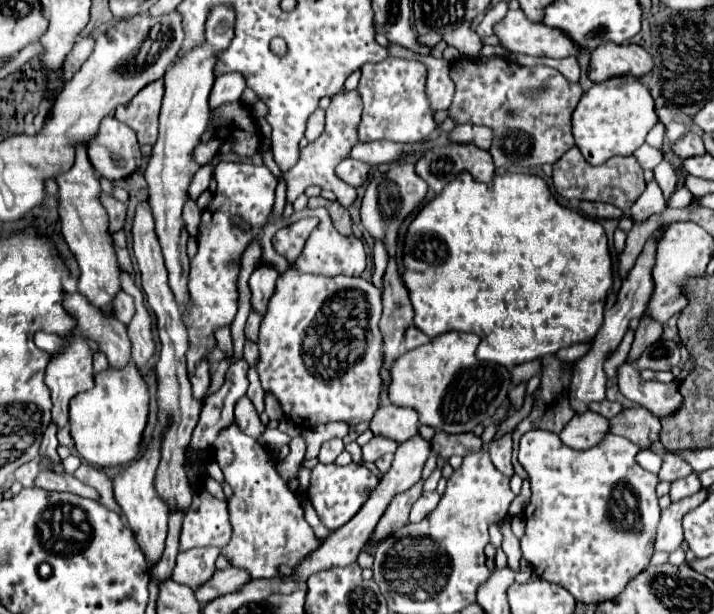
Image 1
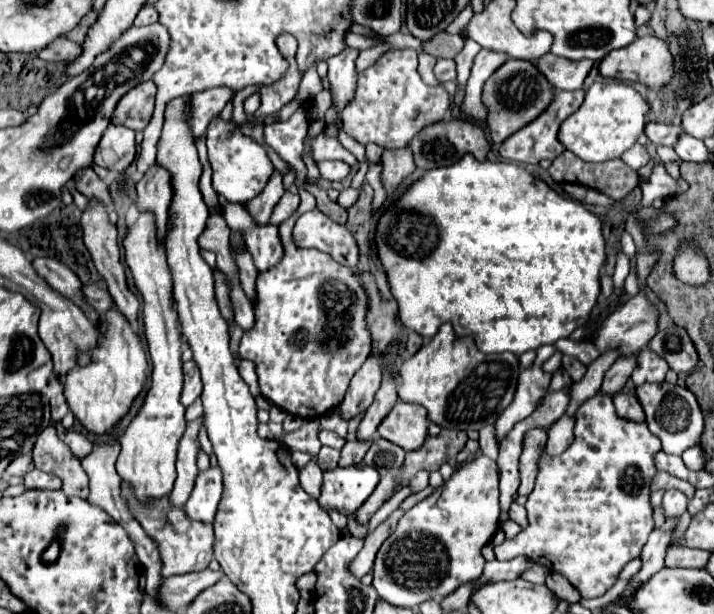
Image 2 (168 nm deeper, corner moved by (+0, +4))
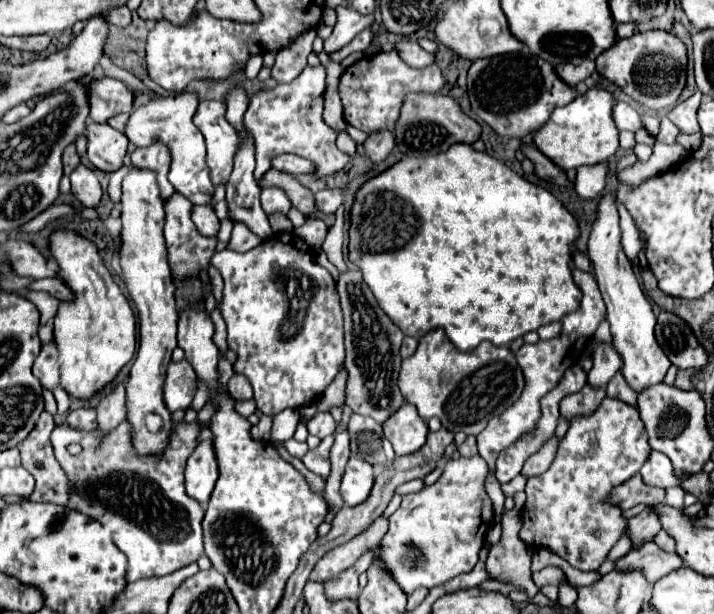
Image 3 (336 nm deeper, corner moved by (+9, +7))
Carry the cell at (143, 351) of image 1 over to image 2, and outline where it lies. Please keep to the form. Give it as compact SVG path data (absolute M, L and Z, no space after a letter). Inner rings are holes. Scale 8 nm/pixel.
M91 201L91 209L83 213L81 217L81 225L83 225L83 241L85 241L85 247L89 249L91 253L91 259L97 267L97 271L103 275L105 283L107 283L107 289L111 291L111 297L115 299L117 303L117 309L127 317L127 321L131 325L135 325L137 317L139 317L139 309L141 309L141 301L139 297L129 289L127 285L127 277L125 277L125 265L121 263L121 251L119 251L119 245L117 245L117 227L109 223L107 219L107 211L101 203L95 203Z

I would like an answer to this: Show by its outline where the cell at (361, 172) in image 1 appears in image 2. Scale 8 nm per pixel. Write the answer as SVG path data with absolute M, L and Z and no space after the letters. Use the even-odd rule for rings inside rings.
M319 161L317 167L321 171L321 177L327 181L341 181L351 173L351 165L343 161Z

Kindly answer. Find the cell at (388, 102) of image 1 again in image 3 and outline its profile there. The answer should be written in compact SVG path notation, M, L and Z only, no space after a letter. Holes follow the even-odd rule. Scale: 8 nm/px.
M394 50L364 56L356 64L348 66L340 78L340 98L344 104L344 118L366 134L378 132L378 128L394 130L406 94L440 92L442 86L444 76L436 64L430 64L426 68L412 68Z

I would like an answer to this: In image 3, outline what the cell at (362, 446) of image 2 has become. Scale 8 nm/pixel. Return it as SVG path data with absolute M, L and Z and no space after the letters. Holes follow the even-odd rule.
M332 436L322 438L322 442L320 442L316 448L308 450L308 454L302 458L304 466L306 466L310 472L314 472L314 474L326 478L326 476L330 474L330 460L328 460L330 448L332 448Z

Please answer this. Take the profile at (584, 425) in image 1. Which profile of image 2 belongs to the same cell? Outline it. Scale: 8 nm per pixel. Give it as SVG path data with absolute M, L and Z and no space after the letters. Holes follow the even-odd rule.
M563 415L561 419L557 419L555 427L549 429L549 439L547 439L545 451L549 455L563 453L573 443L573 427L575 427L575 417Z

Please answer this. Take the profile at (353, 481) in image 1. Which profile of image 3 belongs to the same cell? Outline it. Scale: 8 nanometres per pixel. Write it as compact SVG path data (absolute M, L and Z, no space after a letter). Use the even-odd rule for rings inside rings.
M352 454L346 464L346 472L342 476L342 486L340 486L346 506L362 504L370 496L372 484L374 484L372 466L366 460Z

